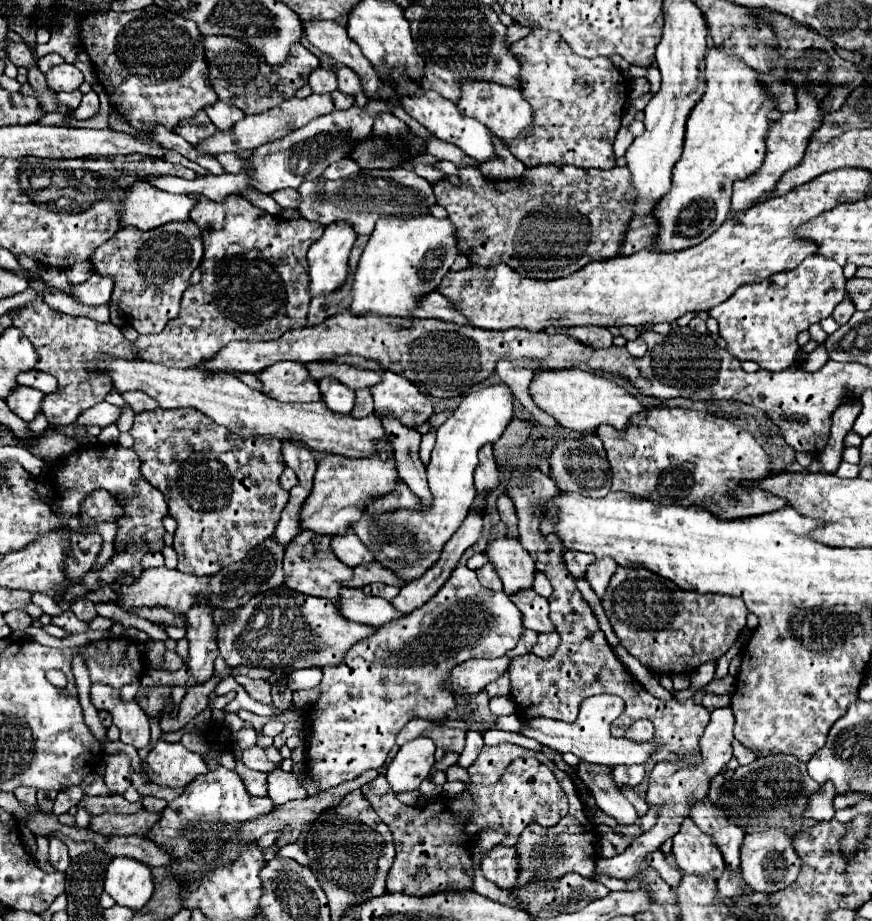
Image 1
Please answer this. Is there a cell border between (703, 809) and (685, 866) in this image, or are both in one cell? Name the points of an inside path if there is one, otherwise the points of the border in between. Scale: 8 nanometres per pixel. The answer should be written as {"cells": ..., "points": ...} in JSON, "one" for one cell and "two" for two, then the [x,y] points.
{"cells":"two","points":[[689,817],[696,823],[699,829],[702,829],[706,834],[714,838],[724,857],[727,869]]}

